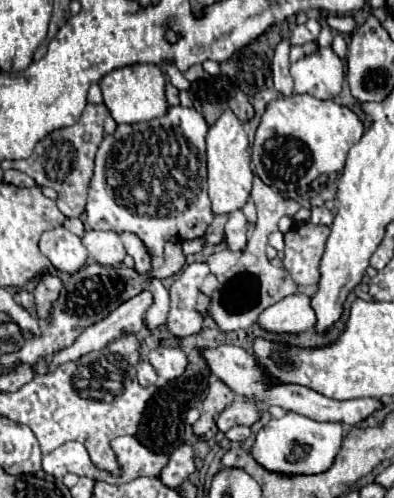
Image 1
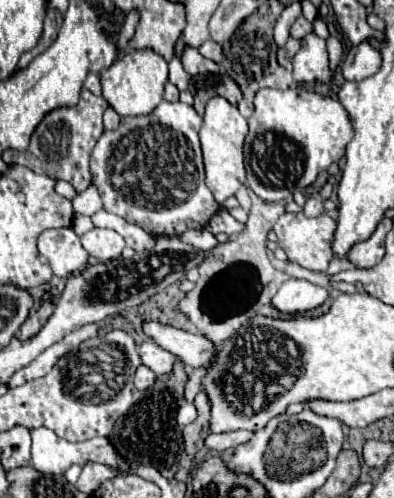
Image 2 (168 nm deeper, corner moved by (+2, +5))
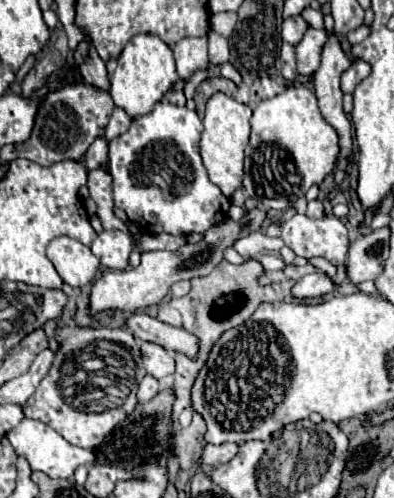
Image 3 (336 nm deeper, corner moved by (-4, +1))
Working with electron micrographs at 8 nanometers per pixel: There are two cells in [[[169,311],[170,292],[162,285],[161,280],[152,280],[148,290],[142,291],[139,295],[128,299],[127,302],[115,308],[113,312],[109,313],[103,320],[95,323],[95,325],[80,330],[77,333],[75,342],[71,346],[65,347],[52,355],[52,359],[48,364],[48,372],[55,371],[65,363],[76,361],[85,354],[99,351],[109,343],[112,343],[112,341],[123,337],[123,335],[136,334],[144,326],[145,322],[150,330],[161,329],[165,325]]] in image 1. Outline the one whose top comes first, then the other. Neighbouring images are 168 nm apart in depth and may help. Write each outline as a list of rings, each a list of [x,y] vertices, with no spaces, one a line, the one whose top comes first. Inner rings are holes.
[[[152,280],[148,290],[153,294],[153,303],[146,311],[146,324],[150,330],[161,329],[170,311],[170,292],[161,280]]]
[[[149,290],[142,291],[139,295],[128,299],[127,302],[122,303],[119,307],[115,308],[115,310],[109,313],[107,317],[104,317],[103,320],[95,323],[95,325],[86,327],[86,329],[80,330],[77,333],[75,342],[72,343],[71,346],[65,347],[63,350],[57,351],[57,353],[52,355],[52,359],[48,364],[48,372],[55,371],[65,363],[76,361],[85,354],[99,351],[109,343],[112,343],[112,341],[116,341],[123,337],[123,335],[136,334],[144,326],[144,323],[146,322],[146,311],[152,303],[153,294],[149,292]]]

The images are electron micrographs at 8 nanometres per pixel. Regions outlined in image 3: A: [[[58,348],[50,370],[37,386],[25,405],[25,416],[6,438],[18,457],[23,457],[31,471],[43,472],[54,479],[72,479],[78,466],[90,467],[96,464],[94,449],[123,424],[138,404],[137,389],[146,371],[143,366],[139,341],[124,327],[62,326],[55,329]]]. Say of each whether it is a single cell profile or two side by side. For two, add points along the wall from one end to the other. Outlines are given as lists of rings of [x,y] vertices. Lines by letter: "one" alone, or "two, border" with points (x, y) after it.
A: two, border (27, 418), (39, 419), (71, 444), (92, 450)

